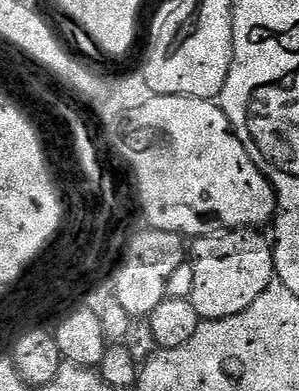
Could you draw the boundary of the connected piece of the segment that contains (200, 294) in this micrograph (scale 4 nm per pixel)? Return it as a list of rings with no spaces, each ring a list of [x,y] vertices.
[[[228,230],[216,234],[209,234],[207,238],[195,238],[188,250],[188,260],[192,264],[192,272],[196,285],[192,287],[192,296],[189,298],[192,308],[196,308],[203,320],[215,322],[224,320],[228,316],[236,316],[244,312],[244,308],[252,308],[256,304],[260,292],[268,288],[268,284],[276,281],[274,273],[274,247],[271,239],[265,233],[253,230]]]

